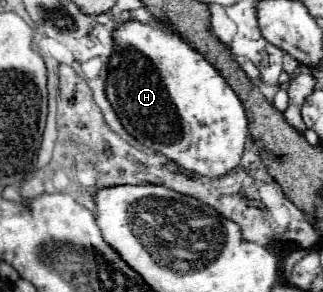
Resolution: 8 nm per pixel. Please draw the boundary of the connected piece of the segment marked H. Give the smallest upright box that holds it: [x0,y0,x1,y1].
[106,20,248,178]

